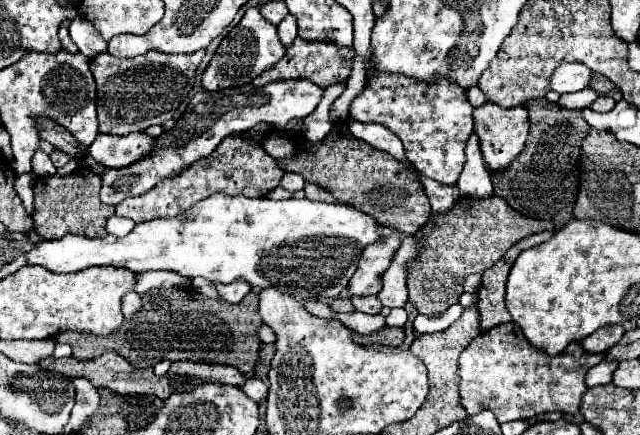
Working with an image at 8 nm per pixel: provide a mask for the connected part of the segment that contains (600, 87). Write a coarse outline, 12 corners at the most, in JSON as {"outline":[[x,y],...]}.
{"outline":[[593,74],[589,88],[621,100],[619,88],[603,74]]}

